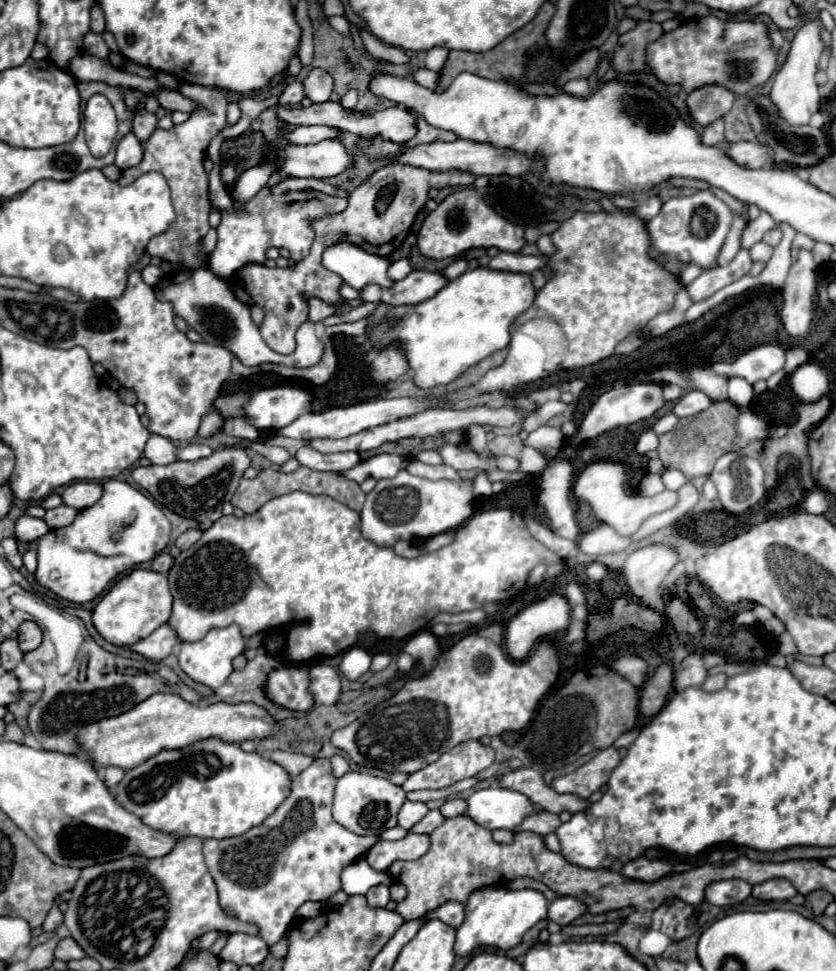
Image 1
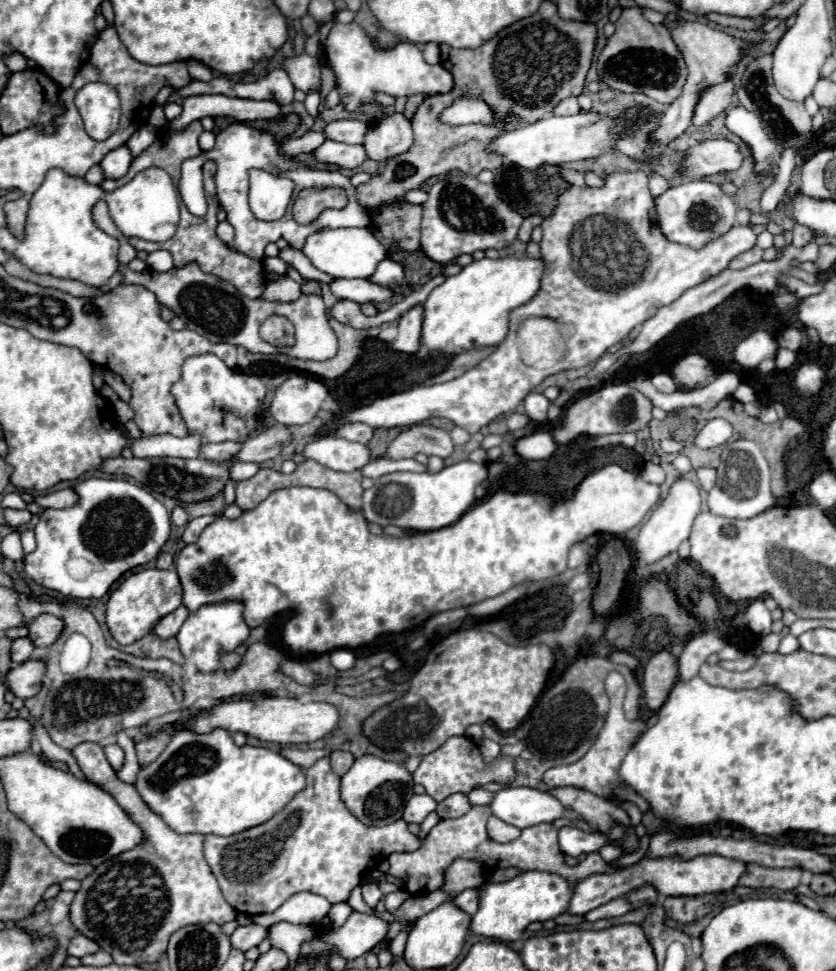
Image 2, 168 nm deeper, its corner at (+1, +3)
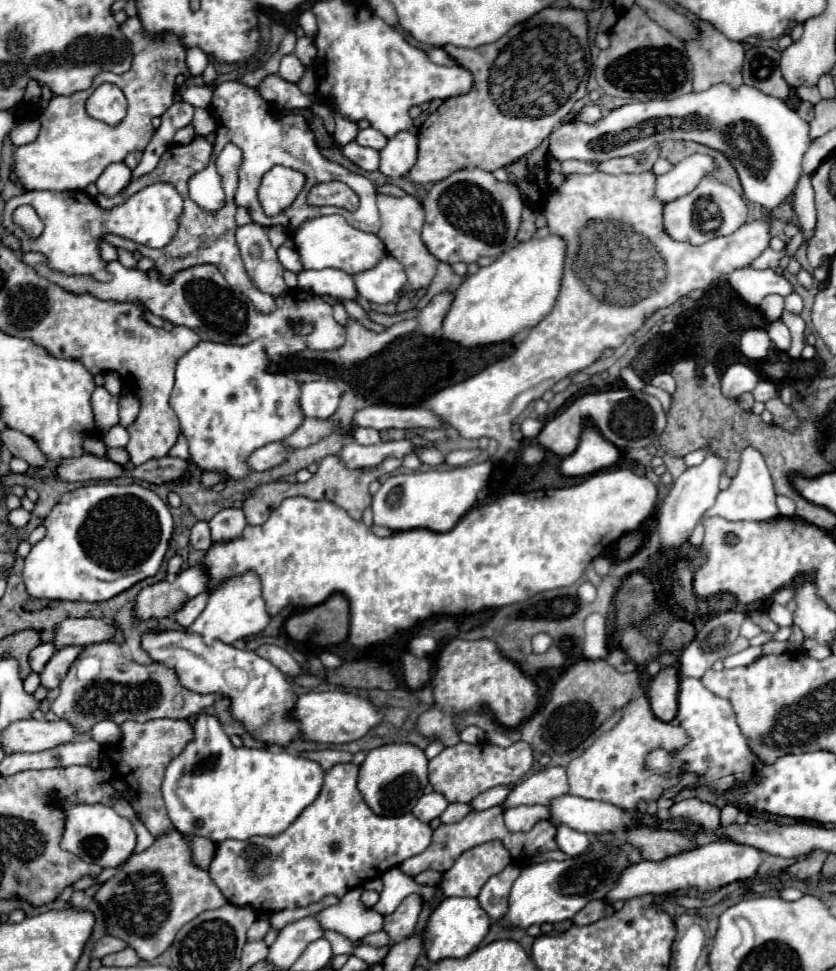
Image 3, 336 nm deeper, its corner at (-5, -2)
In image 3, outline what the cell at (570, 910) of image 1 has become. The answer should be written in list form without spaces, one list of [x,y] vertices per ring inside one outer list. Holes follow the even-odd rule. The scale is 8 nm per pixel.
[[[712,842],[706,846],[700,846],[698,850],[682,852],[678,856],[670,856],[662,862],[640,862],[632,864],[618,880],[616,888],[606,894],[608,900],[628,900],[634,896],[644,894],[670,894],[676,890],[686,888],[698,888],[700,892],[706,892],[710,888],[726,886],[736,880],[752,878],[760,866],[760,852],[752,846],[740,846],[734,842]]]

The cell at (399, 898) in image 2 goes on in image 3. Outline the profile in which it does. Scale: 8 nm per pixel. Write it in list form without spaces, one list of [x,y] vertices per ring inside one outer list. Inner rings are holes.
[[[362,888],[348,890],[344,898],[336,906],[328,906],[314,914],[324,930],[336,930],[344,936],[348,936],[352,942],[358,942],[360,938],[382,930],[384,916],[368,910],[360,904]]]

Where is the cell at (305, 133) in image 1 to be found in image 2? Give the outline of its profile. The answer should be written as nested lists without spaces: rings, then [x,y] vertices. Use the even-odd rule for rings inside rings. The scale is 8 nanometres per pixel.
[[[344,119],[344,121],[332,121],[332,123],[328,123],[322,133],[326,135],[326,139],[332,139],[332,141],[362,143],[366,129],[368,129],[368,125],[362,123],[362,121]]]

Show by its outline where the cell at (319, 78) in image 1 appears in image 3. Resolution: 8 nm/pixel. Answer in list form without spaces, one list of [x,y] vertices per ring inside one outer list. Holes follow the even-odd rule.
[[[286,54],[282,60],[280,60],[280,68],[278,68],[278,76],[284,78],[286,82],[298,82],[304,74],[306,66],[294,56],[294,54]]]

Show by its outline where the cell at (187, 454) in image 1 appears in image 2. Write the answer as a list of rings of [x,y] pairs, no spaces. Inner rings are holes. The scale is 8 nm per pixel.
[[[224,441],[224,443],[204,443],[200,447],[200,455],[210,461],[224,461],[232,457],[240,449],[240,443],[236,441]]]

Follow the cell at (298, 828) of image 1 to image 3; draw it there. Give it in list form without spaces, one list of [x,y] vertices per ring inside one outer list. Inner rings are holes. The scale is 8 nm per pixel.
[[[336,764],[324,776],[324,788],[314,804],[310,804],[282,834],[276,838],[254,836],[248,840],[224,840],[216,848],[216,856],[210,864],[210,878],[220,888],[230,904],[252,906],[258,912],[268,914],[286,908],[302,908],[306,904],[318,902],[324,896],[336,894],[344,896],[346,890],[364,884],[366,880],[382,876],[392,866],[400,866],[406,858],[424,852],[432,840],[430,824],[418,820],[414,814],[402,814],[398,818],[382,818],[374,814],[360,790],[358,790],[358,770],[356,764]]]

